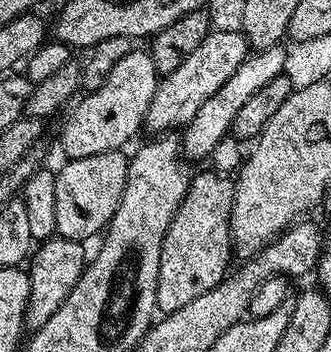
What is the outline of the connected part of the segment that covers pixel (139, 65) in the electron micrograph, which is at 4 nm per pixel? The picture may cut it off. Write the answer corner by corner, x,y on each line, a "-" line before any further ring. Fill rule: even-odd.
133,49
110,69
110,77
96,91
89,91
83,97
84,100
72,111
72,116
64,123
64,132
60,135
60,147
65,151
68,159
78,157
94,157
94,153
106,153
107,151
121,150
136,134
141,134
146,109
150,109
150,101
154,101
156,87
160,84
161,76
156,70
151,54
147,50

